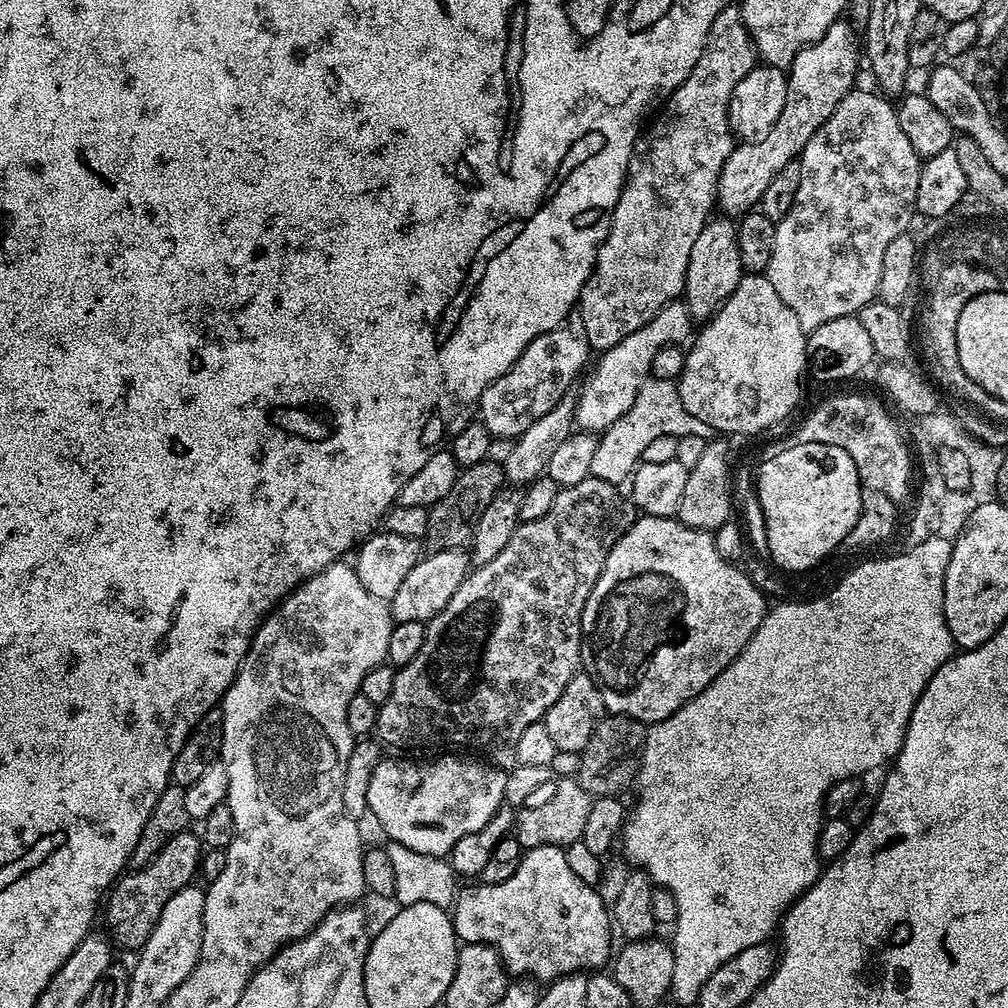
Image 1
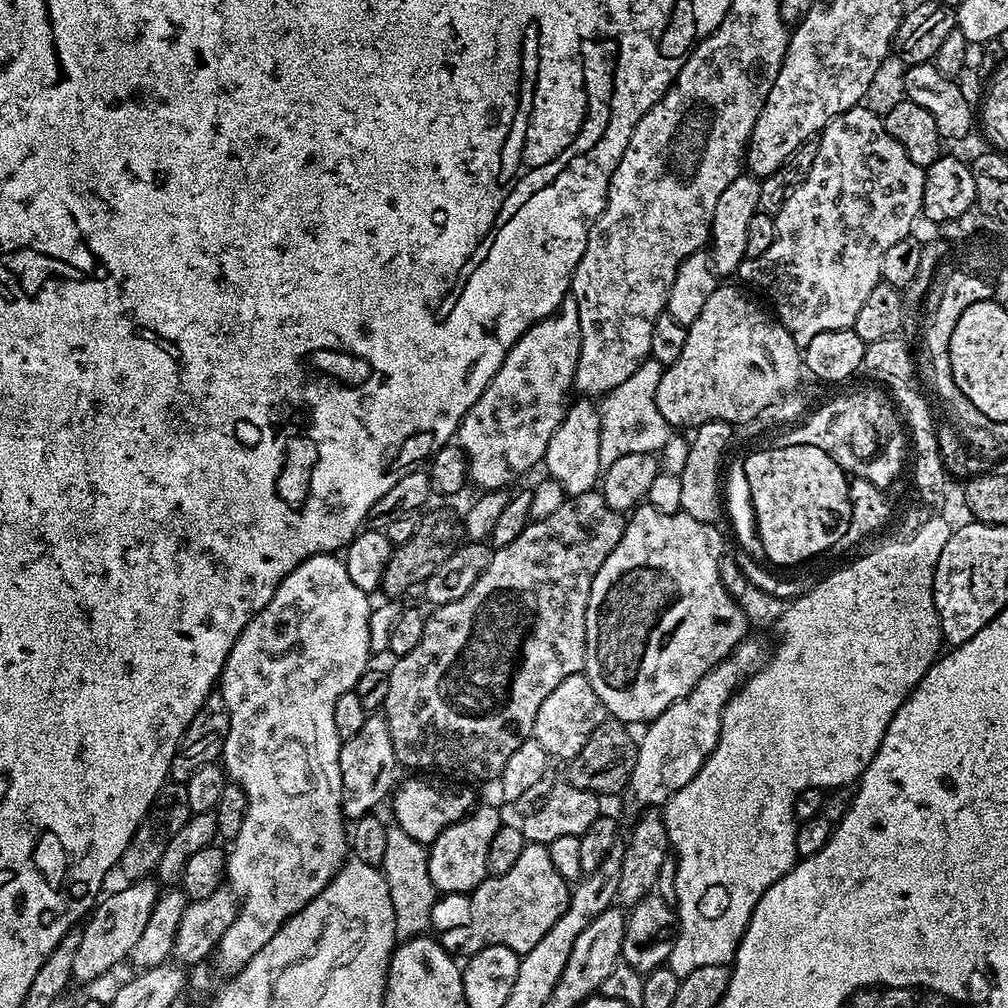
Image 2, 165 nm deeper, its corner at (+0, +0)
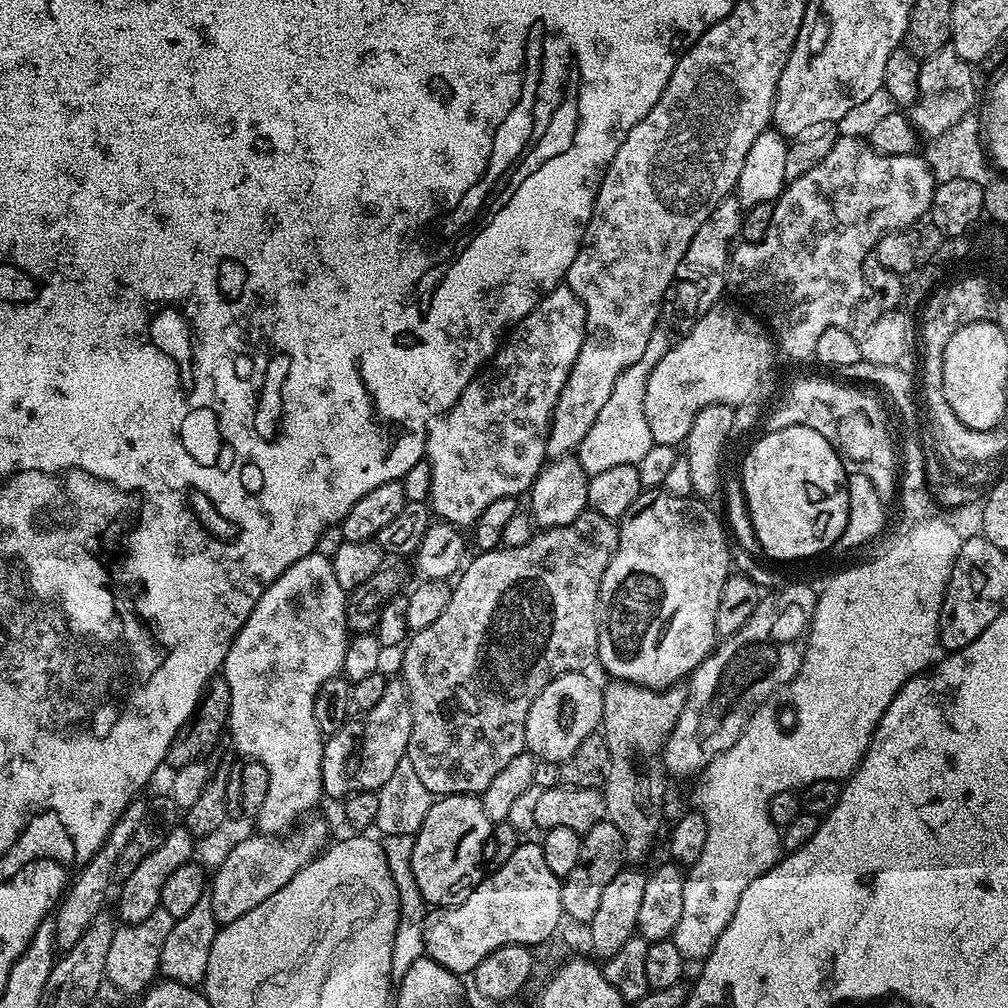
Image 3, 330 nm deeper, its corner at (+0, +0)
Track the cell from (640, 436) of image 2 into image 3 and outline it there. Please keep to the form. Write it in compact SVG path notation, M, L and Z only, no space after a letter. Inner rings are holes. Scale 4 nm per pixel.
M663 327L652 329L650 342L646 342L646 350L634 366L626 366L622 374L618 374L618 382L614 382L614 390L610 390L610 398L606 398L606 406L598 410L598 418L594 418L594 426L590 426L590 434L580 443L578 459L582 470L589 476L602 474L602 470L610 470L610 466L640 463L652 445L650 426L646 426L646 382L650 374L658 366L658 362L670 347L670 336Z

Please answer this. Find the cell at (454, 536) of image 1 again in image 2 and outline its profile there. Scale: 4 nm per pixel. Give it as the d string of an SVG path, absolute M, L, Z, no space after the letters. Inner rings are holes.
M427 512L421 515L418 530L414 530L414 535L392 549L392 557L390 562L386 562L386 570L382 574L382 582L379 586L379 591L385 592L385 597L403 598L402 596L406 595L411 588L419 589L424 580L430 578L430 574L434 574L434 570L438 570L438 566L442 566L442 562L446 562L446 558L450 558L450 554L454 554L462 543L462 524L457 517L455 520L448 512Z

